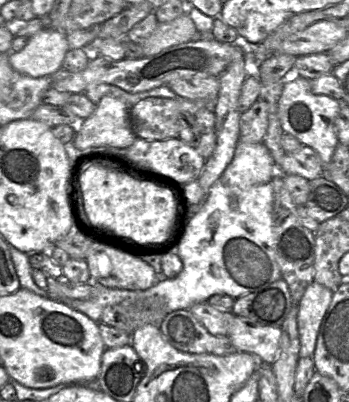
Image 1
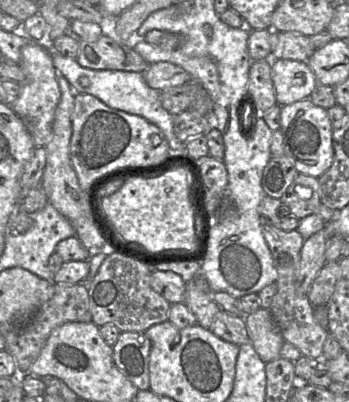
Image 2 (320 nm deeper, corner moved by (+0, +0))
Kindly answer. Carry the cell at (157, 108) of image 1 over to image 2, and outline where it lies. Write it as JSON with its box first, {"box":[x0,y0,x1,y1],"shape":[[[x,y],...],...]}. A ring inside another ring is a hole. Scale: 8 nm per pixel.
{"box":[271,59,318,106],"shape":[[[289,59],[271,61],[271,78],[277,104],[285,106],[309,99],[318,81],[307,62]]]}

